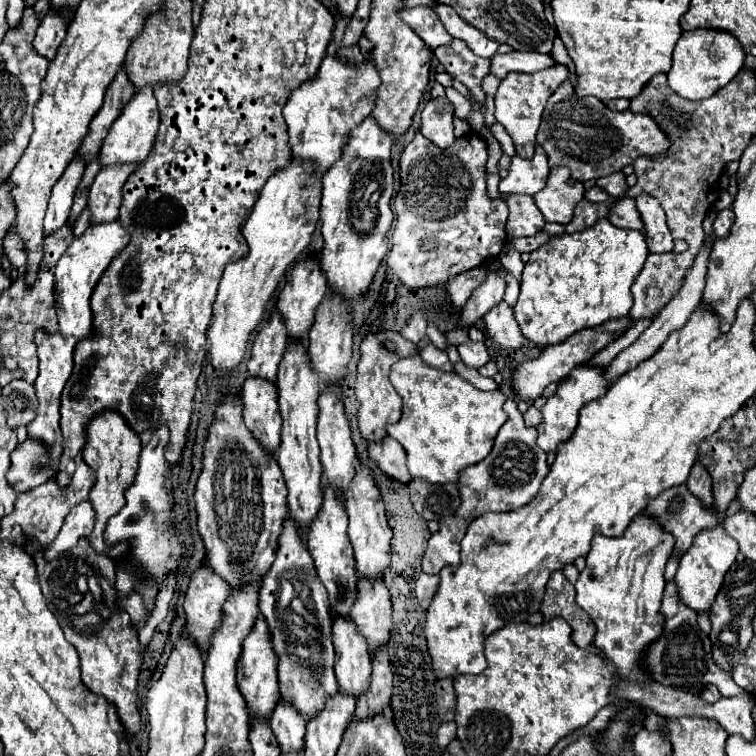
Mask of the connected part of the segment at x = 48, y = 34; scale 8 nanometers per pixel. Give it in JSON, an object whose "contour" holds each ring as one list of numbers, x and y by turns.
{"contour":[[48,9,44,19,40,21,34,49,44,55,46,59,54,59,56,49,60,47,62,39,66,37,66,27,70,25,74,13,68,13,68,9]]}

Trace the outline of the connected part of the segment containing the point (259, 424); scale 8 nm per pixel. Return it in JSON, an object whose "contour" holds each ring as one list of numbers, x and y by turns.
{"contour":[[260,377,246,379,242,387,244,423,254,439,270,453,276,453,280,445,282,417,276,405,276,385,262,381]]}

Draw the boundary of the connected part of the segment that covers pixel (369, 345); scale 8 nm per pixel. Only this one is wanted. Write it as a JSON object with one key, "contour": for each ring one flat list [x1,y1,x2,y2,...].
{"contour":[[382,331,382,333,368,333,360,345,360,363,358,363,358,377,356,377,356,399,360,401,358,411,358,427,364,439,380,441,386,435,386,425,396,423,402,415,402,397,396,393,394,385,390,383,390,367,400,361,402,357,416,355,418,347,404,339,396,331]]}

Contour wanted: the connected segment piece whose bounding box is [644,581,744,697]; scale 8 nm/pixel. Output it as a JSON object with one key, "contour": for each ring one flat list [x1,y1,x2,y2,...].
{"contour":[[668,581,664,589,664,601,662,601,662,613,666,617,666,629,662,637,658,637,656,643,650,645,648,657,644,657,646,669,652,673,654,681,664,683,664,685,682,685,682,683,700,683,700,685,710,685,714,683,722,697,730,695,740,695,744,693,732,679,726,675,722,669,718,669,712,661,712,645,710,637,698,627,698,613,694,609,688,609,682,601,680,595,676,593,676,583]]}

